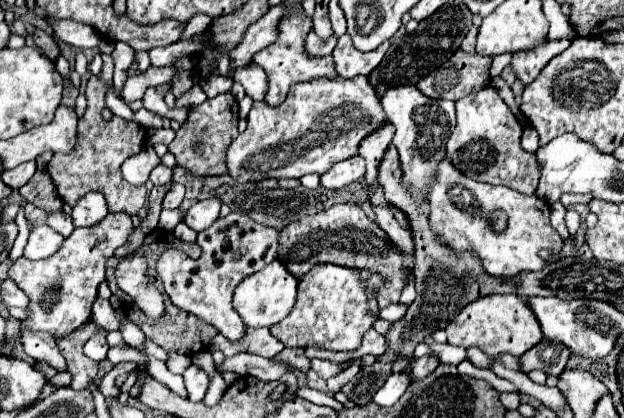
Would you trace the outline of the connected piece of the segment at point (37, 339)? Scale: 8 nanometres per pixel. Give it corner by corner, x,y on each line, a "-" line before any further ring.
24,332
22,348
30,358
50,364
56,372
66,370
66,360
56,348
56,340
48,332

